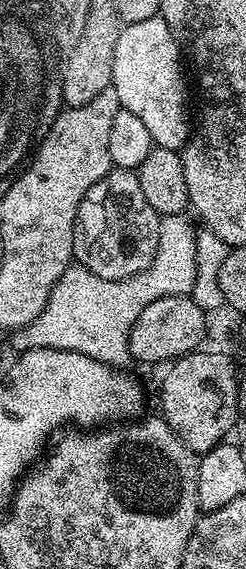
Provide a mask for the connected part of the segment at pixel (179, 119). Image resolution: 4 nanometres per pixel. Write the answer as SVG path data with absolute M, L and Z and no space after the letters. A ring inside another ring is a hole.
M159 16L143 20L141 24L123 26L120 40L116 40L116 60L112 64L112 89L118 97L119 107L144 120L155 146L177 151L189 142L192 133L192 118L186 115L182 62L184 66L179 39Z

